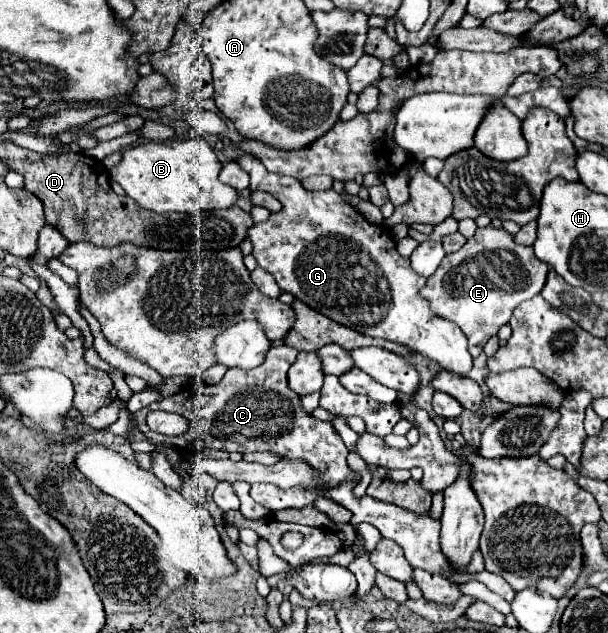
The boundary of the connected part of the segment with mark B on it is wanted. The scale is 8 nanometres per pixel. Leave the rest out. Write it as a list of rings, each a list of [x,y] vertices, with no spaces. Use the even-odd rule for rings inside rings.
[[[203,138],[145,142],[123,150],[123,160],[111,170],[113,180],[139,206],[157,214],[195,214],[207,210],[227,210],[237,202],[237,190],[219,182],[221,162]]]

